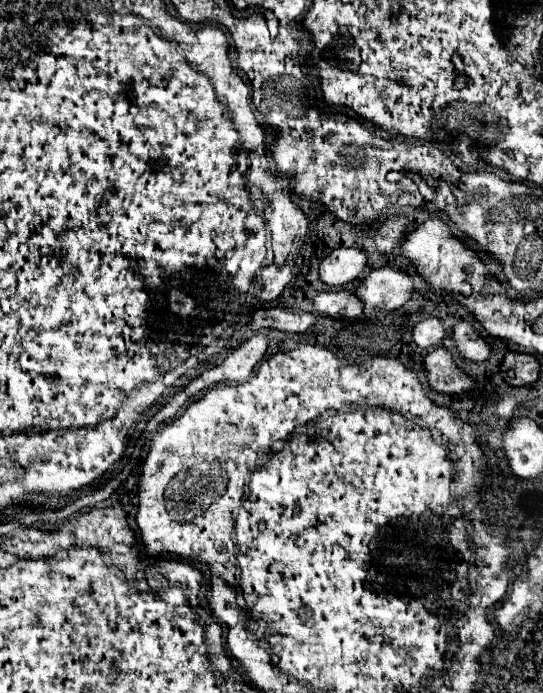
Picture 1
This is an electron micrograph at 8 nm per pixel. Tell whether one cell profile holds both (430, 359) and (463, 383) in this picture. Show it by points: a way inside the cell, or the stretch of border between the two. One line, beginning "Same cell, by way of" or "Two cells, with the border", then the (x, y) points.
Same cell, by way of (451, 369)

